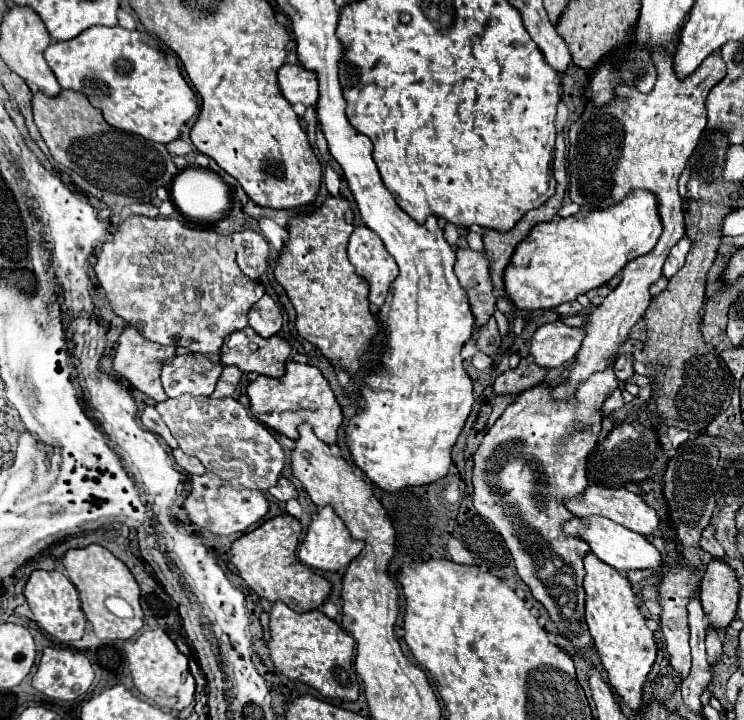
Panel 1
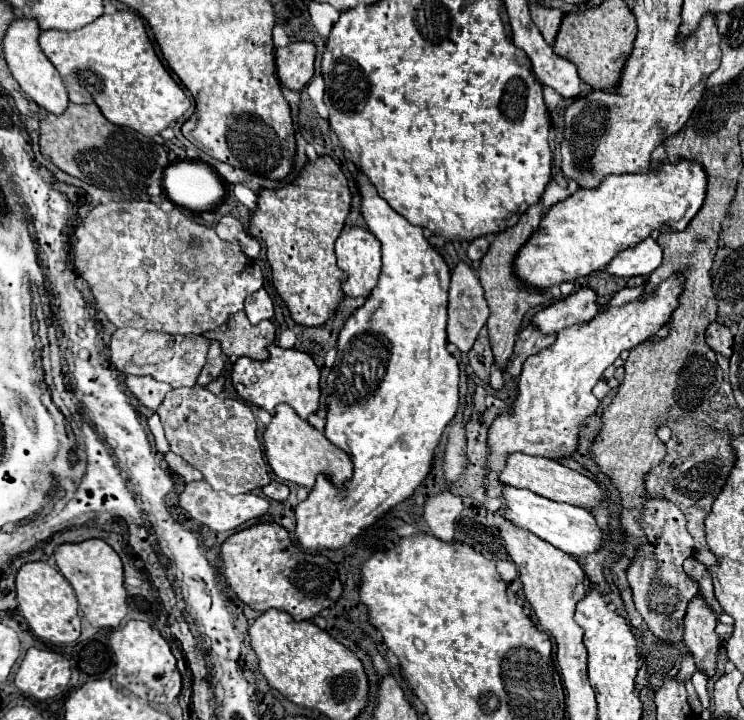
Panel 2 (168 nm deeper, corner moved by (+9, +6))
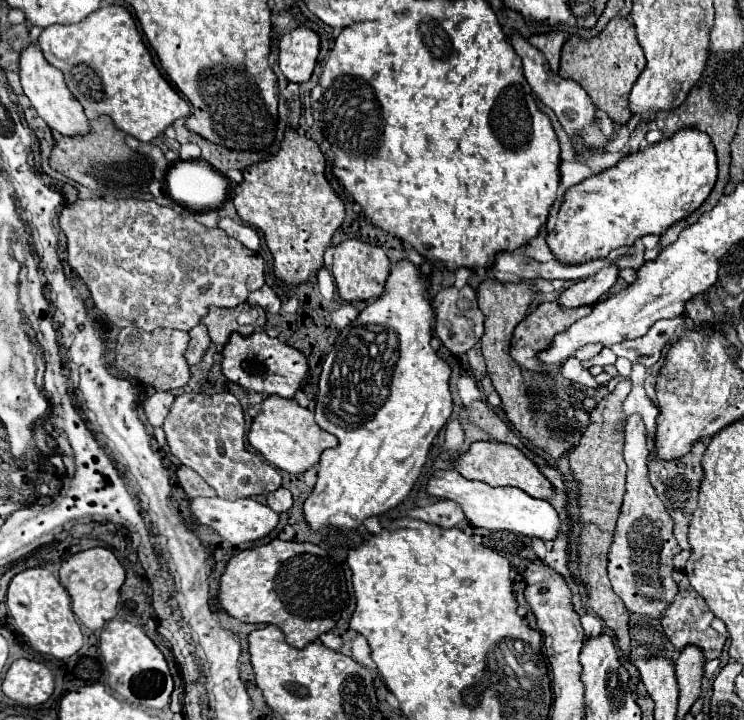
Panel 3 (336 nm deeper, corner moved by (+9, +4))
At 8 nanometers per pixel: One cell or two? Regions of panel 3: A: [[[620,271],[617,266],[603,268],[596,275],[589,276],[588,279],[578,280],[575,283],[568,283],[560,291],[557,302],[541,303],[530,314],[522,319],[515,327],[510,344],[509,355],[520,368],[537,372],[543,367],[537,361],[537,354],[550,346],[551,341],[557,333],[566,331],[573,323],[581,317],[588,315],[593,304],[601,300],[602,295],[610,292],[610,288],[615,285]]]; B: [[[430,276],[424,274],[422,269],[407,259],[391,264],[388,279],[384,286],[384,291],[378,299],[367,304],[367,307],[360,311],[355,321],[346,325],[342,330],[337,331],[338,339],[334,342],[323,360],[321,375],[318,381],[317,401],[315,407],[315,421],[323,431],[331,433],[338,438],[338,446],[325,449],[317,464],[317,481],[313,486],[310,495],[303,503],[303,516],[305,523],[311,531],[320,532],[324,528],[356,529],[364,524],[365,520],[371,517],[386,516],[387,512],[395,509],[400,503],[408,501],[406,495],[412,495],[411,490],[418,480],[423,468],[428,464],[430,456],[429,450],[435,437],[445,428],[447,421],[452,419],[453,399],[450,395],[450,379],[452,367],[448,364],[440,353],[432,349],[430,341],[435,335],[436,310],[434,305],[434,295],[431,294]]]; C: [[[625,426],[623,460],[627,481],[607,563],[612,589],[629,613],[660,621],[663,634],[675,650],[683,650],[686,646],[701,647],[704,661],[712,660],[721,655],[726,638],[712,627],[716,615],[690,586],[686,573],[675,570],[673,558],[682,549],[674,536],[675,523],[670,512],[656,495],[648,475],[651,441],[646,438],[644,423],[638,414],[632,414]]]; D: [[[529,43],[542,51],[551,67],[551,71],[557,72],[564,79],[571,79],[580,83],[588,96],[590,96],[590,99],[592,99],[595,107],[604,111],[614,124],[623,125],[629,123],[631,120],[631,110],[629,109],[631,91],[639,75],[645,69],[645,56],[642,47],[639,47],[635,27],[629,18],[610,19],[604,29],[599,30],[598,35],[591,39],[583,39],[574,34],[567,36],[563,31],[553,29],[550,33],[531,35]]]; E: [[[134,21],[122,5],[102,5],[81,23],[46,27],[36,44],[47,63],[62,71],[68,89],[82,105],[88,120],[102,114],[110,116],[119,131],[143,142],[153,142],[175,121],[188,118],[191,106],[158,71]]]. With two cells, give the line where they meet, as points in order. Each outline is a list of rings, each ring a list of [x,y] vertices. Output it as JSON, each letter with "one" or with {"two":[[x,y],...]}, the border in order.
{"A":{"two":[[557,302],[564,309],[586,305],[591,306]]},"B":"one","C":{"two":[[675,570],[672,576],[678,586],[678,592],[662,612],[659,617],[660,620]]},"D":{"two":[[568,36],[560,49],[557,72]]},"E":"one"}

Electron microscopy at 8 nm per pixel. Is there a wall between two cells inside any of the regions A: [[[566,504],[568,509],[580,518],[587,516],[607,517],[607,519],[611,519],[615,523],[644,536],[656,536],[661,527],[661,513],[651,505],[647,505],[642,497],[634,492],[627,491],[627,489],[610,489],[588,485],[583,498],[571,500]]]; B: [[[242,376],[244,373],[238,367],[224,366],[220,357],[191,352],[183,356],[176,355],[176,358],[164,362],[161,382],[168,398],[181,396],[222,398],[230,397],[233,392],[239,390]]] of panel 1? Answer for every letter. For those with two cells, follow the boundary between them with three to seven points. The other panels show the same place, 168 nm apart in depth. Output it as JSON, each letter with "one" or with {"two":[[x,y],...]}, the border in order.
{"A":"one","B":{"two":[[223,365],[216,381],[210,396]]}}

